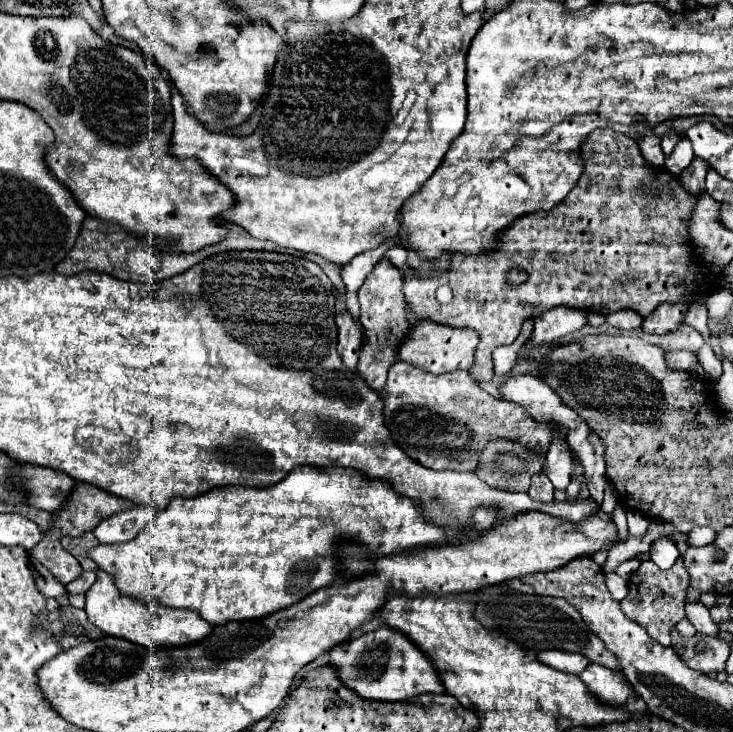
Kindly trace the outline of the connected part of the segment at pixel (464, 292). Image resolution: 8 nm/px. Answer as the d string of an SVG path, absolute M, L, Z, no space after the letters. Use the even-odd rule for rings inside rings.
M597 129L589 135L581 147L585 159L585 169L579 177L579 187L573 187L569 195L555 205L551 211L537 211L519 217L507 231L503 231L499 241L499 251L479 253L479 255L451 255L453 269L437 277L411 277L405 275L405 299L407 305L423 319L445 323L451 327L469 327L479 331L481 343L475 353L475 365L469 369L475 381L489 381L493 377L493 349L499 345L511 345L525 319L535 319L551 307L575 307L583 311L595 311L609 315L619 309L635 309L643 317L651 315L663 301L675 301L697 295L707 289L709 281L717 281L717 275L699 259L695 249L687 243L687 223L697 197L689 195L679 179L675 179L667 169L651 169L639 153L637 141L611 133L609 129ZM505 255L509 255L511 265L521 267L529 273L527 283L511 287L505 283ZM447 285L453 299L443 305L437 301L437 287Z

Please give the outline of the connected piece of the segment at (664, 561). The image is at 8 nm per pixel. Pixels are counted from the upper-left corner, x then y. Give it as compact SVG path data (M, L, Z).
M657 539L653 545L651 545L651 559L653 563L659 567L659 569L671 569L673 563L679 559L679 549L673 541L669 539Z

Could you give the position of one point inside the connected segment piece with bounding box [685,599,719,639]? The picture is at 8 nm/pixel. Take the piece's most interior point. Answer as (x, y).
(695, 611)

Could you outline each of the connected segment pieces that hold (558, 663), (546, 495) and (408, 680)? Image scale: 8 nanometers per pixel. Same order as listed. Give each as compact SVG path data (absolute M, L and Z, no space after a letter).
M543 651L539 653L539 661L543 661L545 665L557 671L565 671L573 675L579 675L589 665L589 659L585 655L567 653L567 651Z
M535 473L531 479L529 497L535 501L553 501L553 483L545 473Z
M379 627L357 639L341 643L329 651L327 665L337 669L339 681L367 701L409 701L421 693L443 693L435 667L403 633Z

